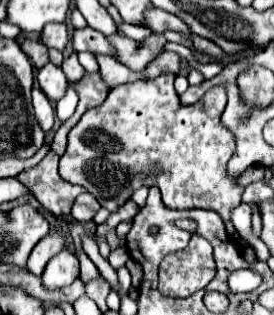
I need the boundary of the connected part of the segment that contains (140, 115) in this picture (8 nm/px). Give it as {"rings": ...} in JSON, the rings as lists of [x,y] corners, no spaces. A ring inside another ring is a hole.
{"rings":[[[166,73],[150,82],[138,80],[112,88],[108,98],[100,106],[86,110],[80,122],[70,130],[68,148],[60,158],[60,174],[66,180],[84,186],[110,212],[116,212],[130,199],[130,188],[134,190],[136,186],[156,184],[168,208],[208,208],[216,210],[224,222],[230,222],[230,212],[242,202],[244,186],[238,184],[238,178],[232,178],[226,172],[226,164],[236,150],[234,134],[220,120],[226,102],[226,90],[216,86],[194,106],[182,106],[174,90],[175,78],[176,75]]]}

